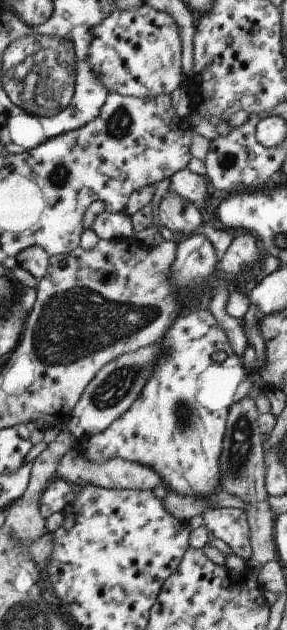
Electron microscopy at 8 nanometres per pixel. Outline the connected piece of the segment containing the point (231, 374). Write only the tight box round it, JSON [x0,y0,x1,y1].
[79,235,251,498]

